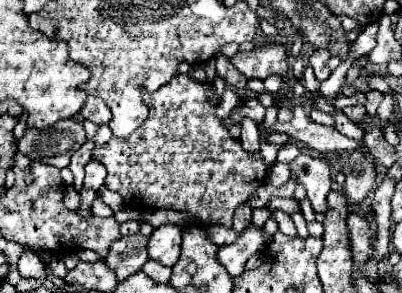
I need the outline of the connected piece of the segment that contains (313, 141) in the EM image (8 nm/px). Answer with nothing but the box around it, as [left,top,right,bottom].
[271,103,359,153]

